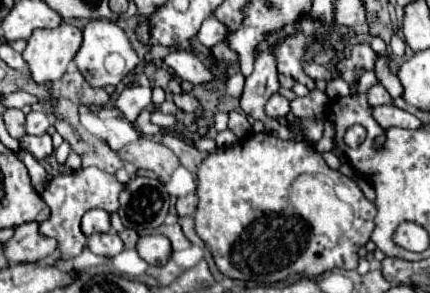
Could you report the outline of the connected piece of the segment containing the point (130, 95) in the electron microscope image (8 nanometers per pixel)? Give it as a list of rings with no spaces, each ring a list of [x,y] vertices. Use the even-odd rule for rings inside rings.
[[[142,85],[130,87],[118,95],[114,107],[118,107],[130,121],[134,121],[138,111],[146,109],[146,105],[150,103],[150,91],[152,87],[142,87]]]

